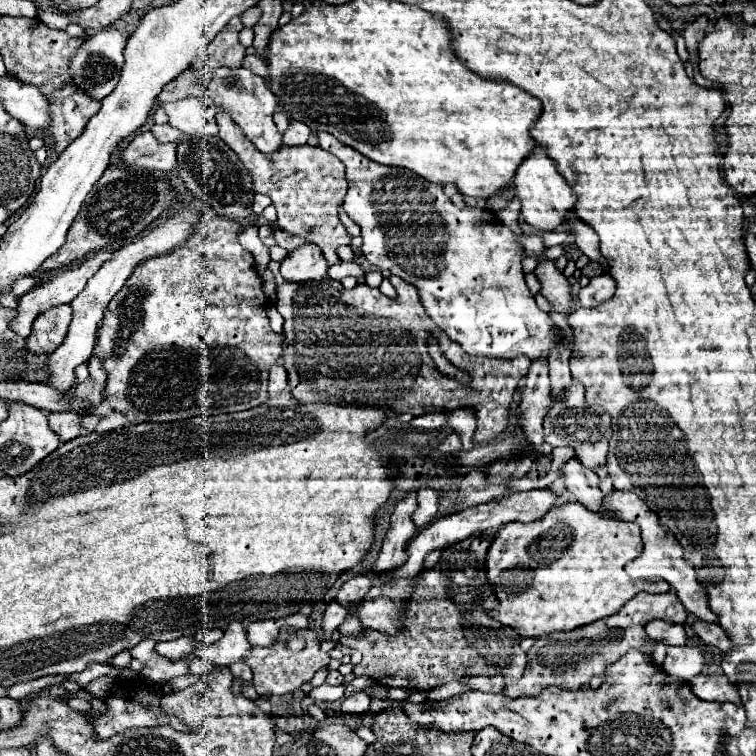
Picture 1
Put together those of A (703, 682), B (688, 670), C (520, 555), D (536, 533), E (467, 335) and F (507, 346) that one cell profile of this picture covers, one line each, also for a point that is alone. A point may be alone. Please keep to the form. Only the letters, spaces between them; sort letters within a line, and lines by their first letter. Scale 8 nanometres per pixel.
A
B
C D
E F

